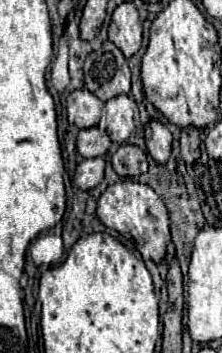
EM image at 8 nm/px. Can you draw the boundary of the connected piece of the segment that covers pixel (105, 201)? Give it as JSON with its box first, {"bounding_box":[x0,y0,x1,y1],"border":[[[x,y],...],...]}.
{"bounding_box":[97,179,171,263],"border":[[[131,179],[109,185],[97,201],[97,217],[105,227],[115,229],[125,237],[131,237],[143,257],[151,257],[155,263],[159,263],[165,257],[167,243],[171,237],[169,215],[167,215],[165,203],[149,185],[131,181]]]}

